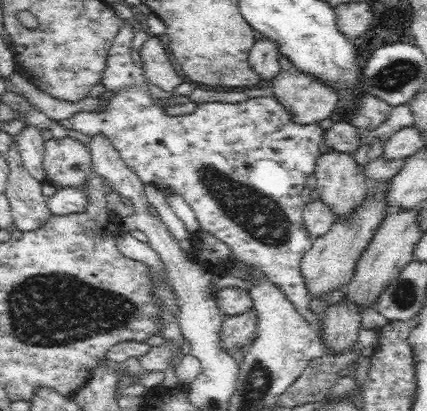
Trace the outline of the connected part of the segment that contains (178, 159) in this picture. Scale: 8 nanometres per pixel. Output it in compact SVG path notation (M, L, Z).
M124 22L108 52L101 81L108 90L110 101L105 110L92 116L78 116L76 120L62 120L62 127L80 131L89 137L104 135L120 153L122 161L146 186L151 184L160 189L166 188L183 196L195 212L199 227L229 245L233 256L243 264L263 272L320 333L323 315L310 309L311 296L300 271L302 256L314 241L304 225L302 214L306 204L300 192L304 190L308 176L315 172L316 160L321 156L320 144L326 131L317 123L297 124L286 108L272 96L247 98L238 103L206 102L199 104L192 114L171 117L154 103L143 75L144 69L132 61L130 54L134 36L136 27Z

